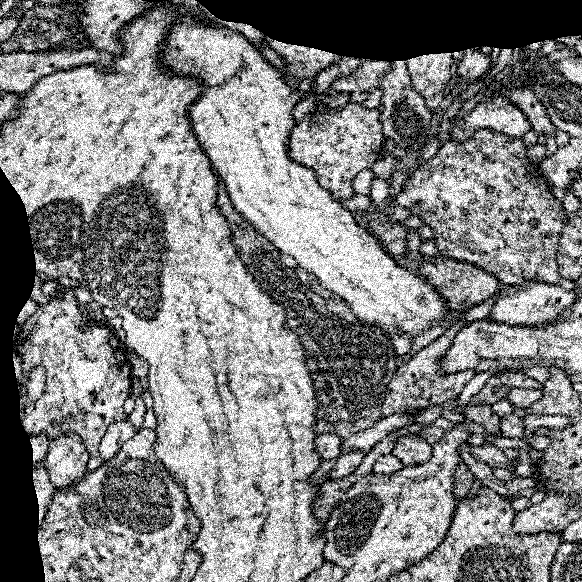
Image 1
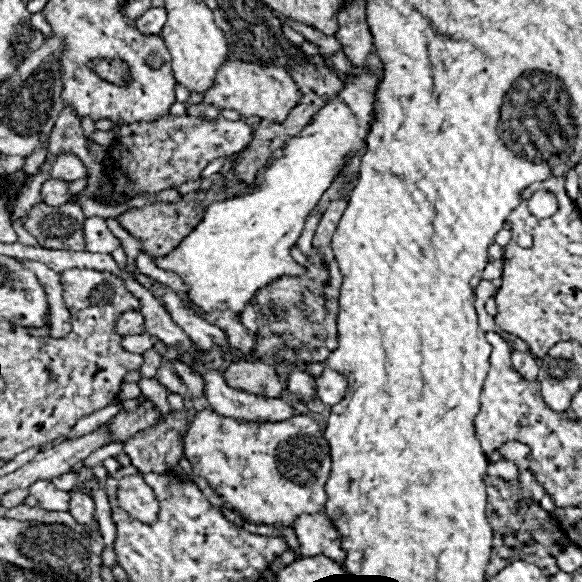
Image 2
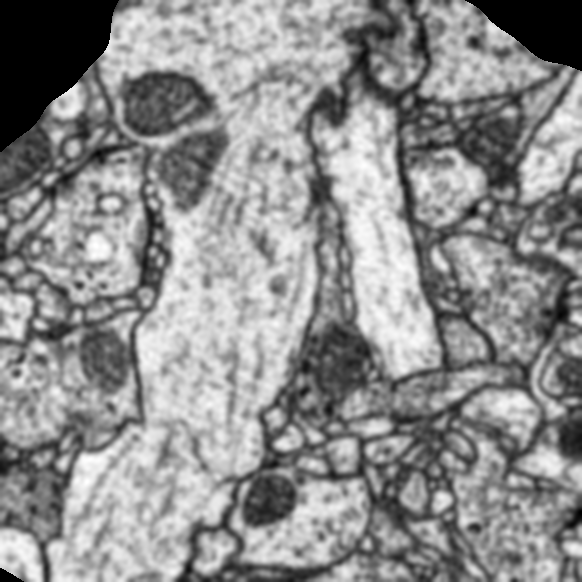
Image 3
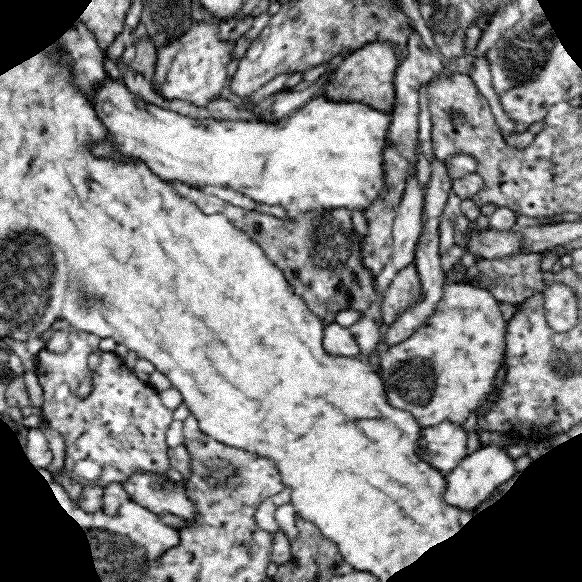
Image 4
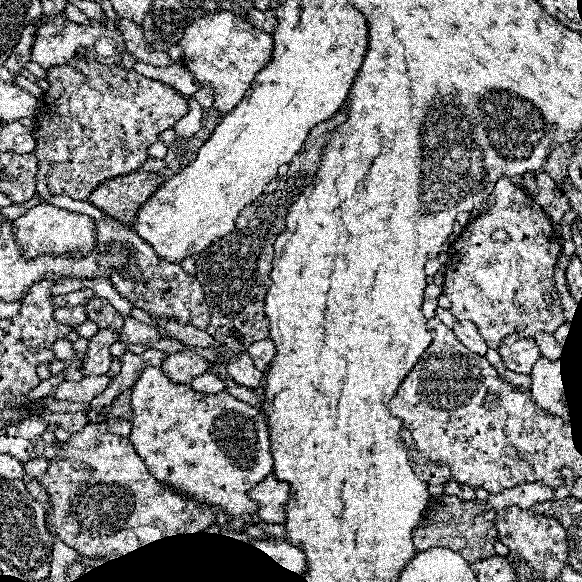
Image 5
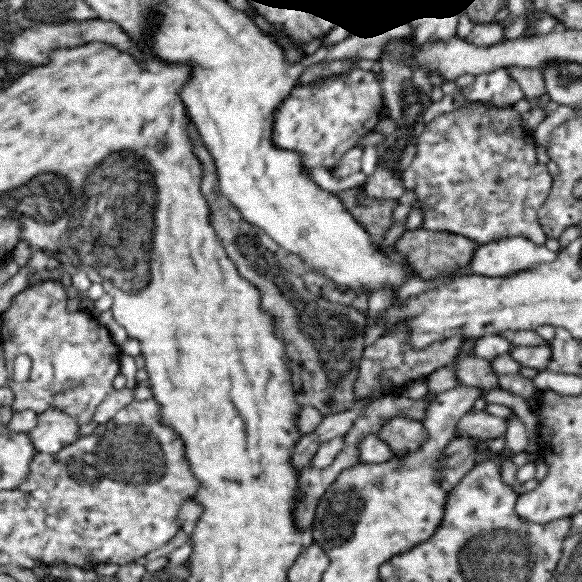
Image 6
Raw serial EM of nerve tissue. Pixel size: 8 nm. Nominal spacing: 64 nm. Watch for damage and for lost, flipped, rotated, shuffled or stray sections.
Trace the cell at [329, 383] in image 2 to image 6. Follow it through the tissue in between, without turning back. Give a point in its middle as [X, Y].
[308, 419]

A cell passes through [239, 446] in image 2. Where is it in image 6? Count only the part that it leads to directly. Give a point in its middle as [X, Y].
[372, 513]

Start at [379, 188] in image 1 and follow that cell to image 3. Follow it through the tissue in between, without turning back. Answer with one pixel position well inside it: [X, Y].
[437, 259]

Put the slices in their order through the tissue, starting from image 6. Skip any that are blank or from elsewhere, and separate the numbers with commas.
6, 1, 5, 3, 4, 2

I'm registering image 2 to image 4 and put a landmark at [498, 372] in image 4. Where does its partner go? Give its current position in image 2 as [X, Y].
[232, 515]

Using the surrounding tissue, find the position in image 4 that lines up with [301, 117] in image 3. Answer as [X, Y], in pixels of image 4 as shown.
[78, 155]

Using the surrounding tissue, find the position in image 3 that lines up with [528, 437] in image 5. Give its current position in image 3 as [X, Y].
[13, 370]

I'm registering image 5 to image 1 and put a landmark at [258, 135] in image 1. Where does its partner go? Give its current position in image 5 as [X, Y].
[309, 42]

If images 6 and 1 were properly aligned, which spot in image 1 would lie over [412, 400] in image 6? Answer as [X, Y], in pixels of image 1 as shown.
[425, 427]

